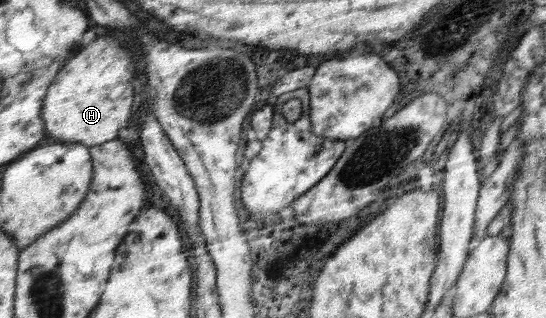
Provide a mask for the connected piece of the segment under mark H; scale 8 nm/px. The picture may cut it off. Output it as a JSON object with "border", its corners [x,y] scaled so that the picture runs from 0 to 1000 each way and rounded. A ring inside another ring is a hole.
{"border":[[[179,113],[165,142],[147,154],[121,192],[121,220],[106,233],[106,258],[92,261],[92,308],[82,308],[75,346],[82,409],[92,409],[92,434],[150,450],[158,462],[181,462],[209,443],[216,409],[238,377],[242,327],[249,308],[245,252],[249,220],[234,226],[242,208],[242,151],[223,145],[209,119]]]}

